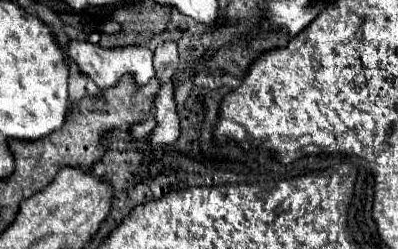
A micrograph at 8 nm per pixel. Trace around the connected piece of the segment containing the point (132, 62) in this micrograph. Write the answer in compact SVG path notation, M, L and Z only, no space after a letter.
M72 39L68 45L68 55L78 65L82 73L86 73L100 89L108 89L120 81L124 75L132 75L136 85L146 85L156 75L152 67L152 51L148 47L122 47L122 49L104 49L100 45L92 45L88 41Z

